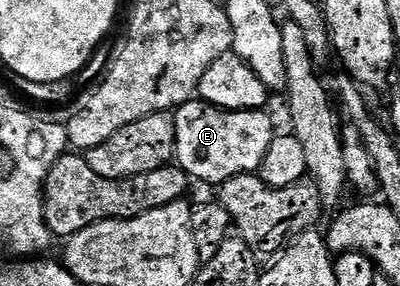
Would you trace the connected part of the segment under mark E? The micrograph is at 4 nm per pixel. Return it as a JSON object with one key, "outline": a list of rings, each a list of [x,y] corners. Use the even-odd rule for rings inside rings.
{"outline":[[[200,98],[188,100],[176,109],[173,116],[175,126],[176,163],[194,181],[202,180],[205,184],[220,186],[224,180],[236,176],[247,176],[256,173],[263,162],[263,154],[267,154],[267,146],[271,146],[275,129],[273,120],[268,116],[268,111],[254,110],[252,112],[229,112],[226,108],[216,108],[213,104],[206,104]]]}

